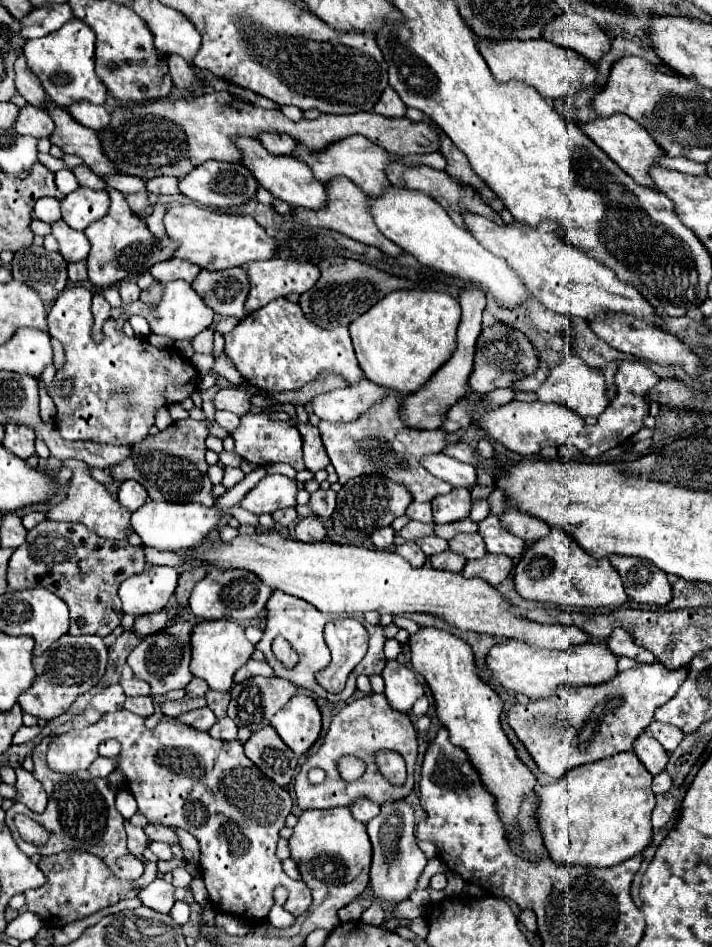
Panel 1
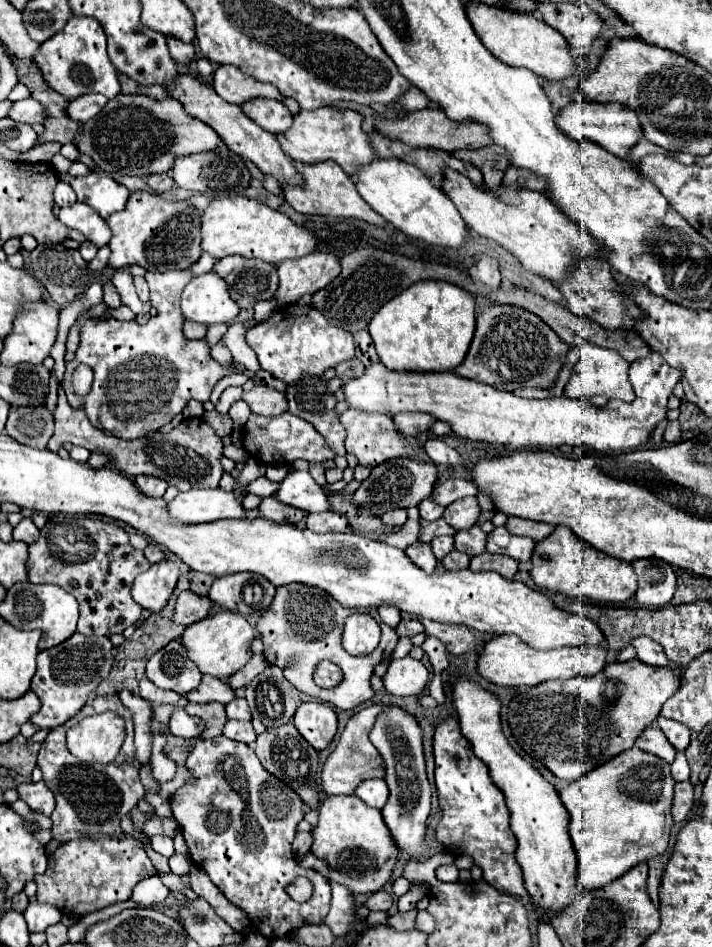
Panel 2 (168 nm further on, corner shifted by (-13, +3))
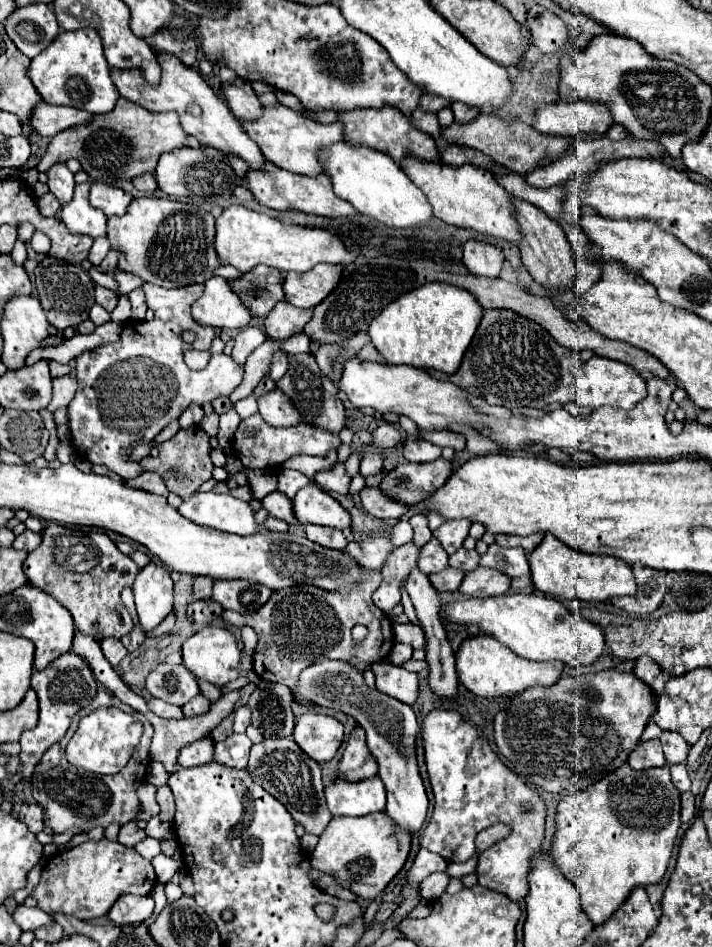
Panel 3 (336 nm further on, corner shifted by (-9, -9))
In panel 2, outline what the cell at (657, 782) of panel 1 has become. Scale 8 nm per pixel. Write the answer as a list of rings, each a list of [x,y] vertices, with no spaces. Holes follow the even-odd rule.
[[[684,751],[676,753],[676,759],[672,763],[672,777],[674,777],[674,781],[688,781],[690,779],[690,767],[684,757]]]

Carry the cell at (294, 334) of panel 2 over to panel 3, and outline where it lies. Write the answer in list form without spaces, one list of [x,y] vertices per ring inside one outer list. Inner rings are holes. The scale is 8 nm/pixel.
[[[276,351],[272,357],[272,363],[268,367],[266,377],[270,377],[274,383],[280,381],[284,377],[284,373],[288,371],[288,353],[286,351]]]

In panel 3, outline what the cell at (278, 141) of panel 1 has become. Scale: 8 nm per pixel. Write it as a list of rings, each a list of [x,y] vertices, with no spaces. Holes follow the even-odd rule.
[[[236,79],[232,85],[224,85],[224,95],[230,111],[240,121],[256,121],[262,117],[262,103],[258,101],[256,93],[252,91],[250,83],[244,79]]]

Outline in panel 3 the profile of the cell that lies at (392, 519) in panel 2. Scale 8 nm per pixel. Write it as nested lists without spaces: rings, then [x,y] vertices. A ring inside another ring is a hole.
[[[364,487],[360,491],[360,497],[362,497],[362,507],[372,517],[398,521],[398,519],[402,519],[408,513],[408,507],[406,505],[382,497],[382,493],[378,493],[378,487]]]

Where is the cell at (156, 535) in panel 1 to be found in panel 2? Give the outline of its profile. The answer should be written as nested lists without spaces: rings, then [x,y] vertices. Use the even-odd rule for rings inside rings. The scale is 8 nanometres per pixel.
[[[190,489],[186,493],[178,493],[174,501],[168,503],[170,515],[184,523],[204,523],[204,521],[218,521],[218,519],[240,519],[246,517],[246,509],[242,501],[236,497],[234,491],[218,489]]]

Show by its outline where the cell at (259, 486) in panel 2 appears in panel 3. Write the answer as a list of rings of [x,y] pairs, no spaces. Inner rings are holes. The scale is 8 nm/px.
[[[272,491],[268,493],[264,499],[262,499],[262,507],[268,511],[268,515],[272,517],[278,517],[278,519],[284,519],[288,521],[290,525],[296,525],[298,521],[294,521],[294,513],[290,509],[290,501],[284,493],[280,491]]]

